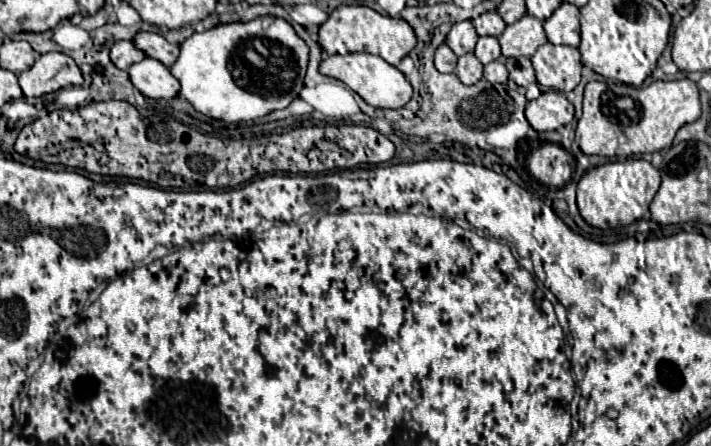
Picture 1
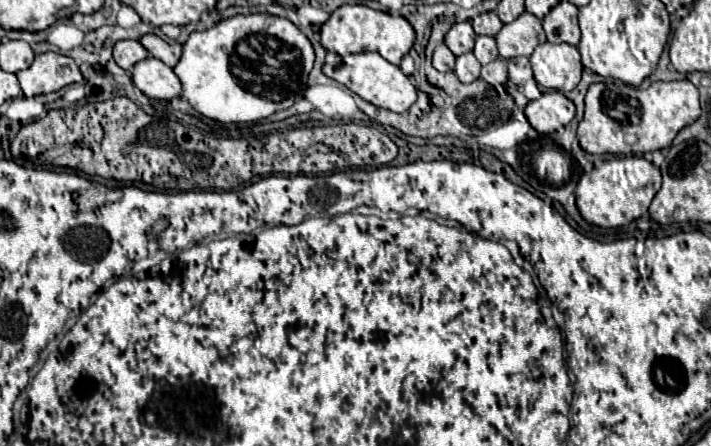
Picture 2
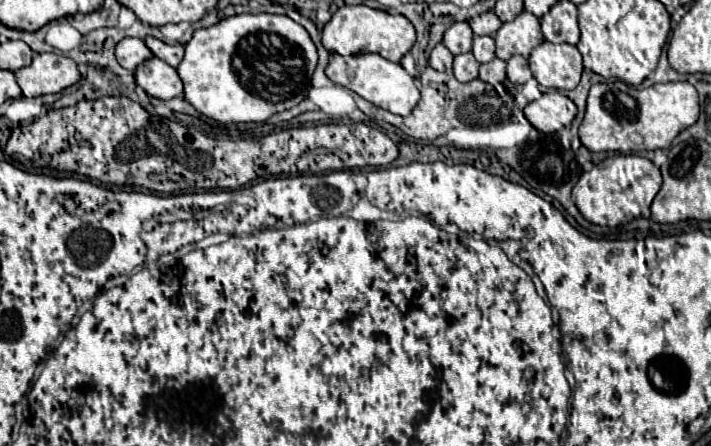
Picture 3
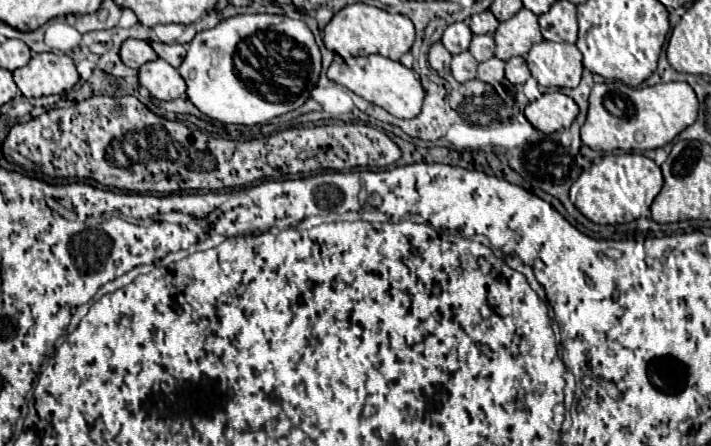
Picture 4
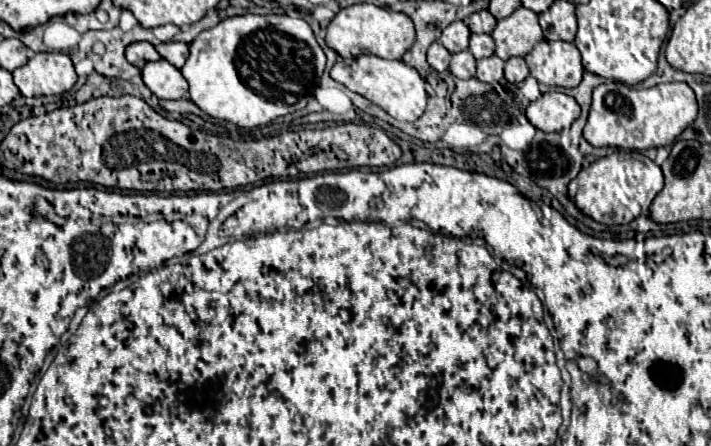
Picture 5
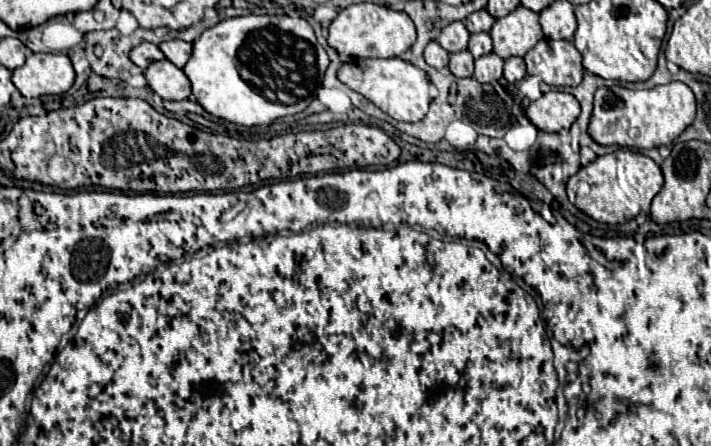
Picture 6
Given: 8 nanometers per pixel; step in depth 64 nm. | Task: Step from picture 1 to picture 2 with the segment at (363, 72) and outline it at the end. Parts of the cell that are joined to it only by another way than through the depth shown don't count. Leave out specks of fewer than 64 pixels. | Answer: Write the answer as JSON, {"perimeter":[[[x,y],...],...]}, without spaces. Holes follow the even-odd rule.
{"perimeter":[[[360,52],[360,54],[350,54],[350,56],[326,54],[326,64],[322,72],[330,76],[332,80],[350,88],[354,94],[358,94],[366,102],[374,104],[376,108],[386,108],[392,112],[406,112],[416,100],[416,88],[410,82],[410,78],[398,66],[384,60],[378,52]]]}

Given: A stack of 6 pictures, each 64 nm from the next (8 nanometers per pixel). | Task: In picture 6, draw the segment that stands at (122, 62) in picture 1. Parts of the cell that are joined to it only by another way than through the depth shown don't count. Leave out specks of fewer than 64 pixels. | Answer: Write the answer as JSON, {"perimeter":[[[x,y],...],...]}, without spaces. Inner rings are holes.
{"perimeter":[[[142,42],[138,44],[136,48],[130,50],[130,60],[140,66],[142,70],[150,64],[150,62],[156,62],[156,60],[162,60],[164,54],[160,52],[160,48],[156,44],[150,44],[150,42]]]}

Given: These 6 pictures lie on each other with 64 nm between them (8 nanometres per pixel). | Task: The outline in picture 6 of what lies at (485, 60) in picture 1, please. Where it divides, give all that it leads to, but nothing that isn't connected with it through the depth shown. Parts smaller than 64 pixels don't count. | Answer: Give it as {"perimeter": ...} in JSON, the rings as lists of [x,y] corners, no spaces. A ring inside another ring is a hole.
{"perimeter":[[[486,32],[472,34],[472,36],[470,36],[468,50],[472,52],[474,58],[480,58],[480,56],[490,54],[490,52],[492,52],[492,38],[490,38],[490,34],[486,34]]]}

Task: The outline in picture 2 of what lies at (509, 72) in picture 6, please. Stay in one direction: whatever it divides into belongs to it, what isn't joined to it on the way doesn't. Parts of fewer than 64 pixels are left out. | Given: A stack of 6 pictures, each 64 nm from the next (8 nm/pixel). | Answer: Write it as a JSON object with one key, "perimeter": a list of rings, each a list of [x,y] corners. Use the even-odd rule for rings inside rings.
{"perimeter":[[[516,56],[516,58],[510,58],[506,60],[506,66],[508,66],[508,74],[510,74],[510,80],[518,86],[524,86],[528,80],[532,80],[532,66],[530,66],[530,60],[526,56]]]}

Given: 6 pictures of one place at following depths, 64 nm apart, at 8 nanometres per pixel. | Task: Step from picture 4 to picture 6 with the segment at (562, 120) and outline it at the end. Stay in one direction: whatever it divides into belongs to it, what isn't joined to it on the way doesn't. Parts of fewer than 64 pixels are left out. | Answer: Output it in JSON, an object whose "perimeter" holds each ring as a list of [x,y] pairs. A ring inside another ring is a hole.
{"perimeter":[[[552,90],[532,102],[526,108],[526,116],[538,130],[560,132],[570,128],[570,124],[580,116],[580,104],[572,94]]]}

